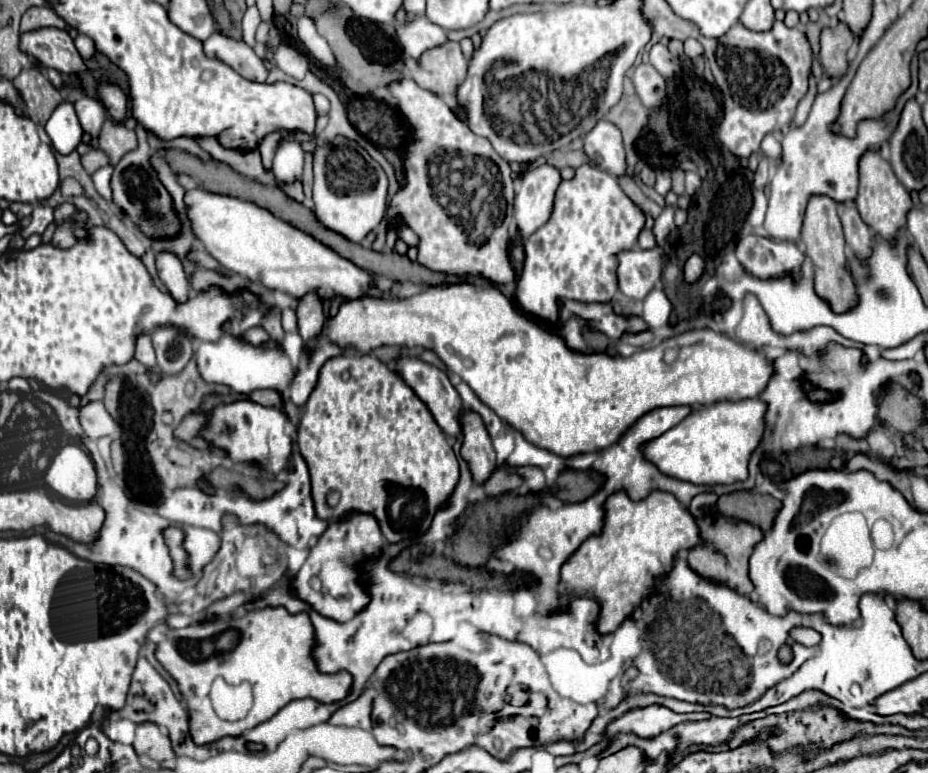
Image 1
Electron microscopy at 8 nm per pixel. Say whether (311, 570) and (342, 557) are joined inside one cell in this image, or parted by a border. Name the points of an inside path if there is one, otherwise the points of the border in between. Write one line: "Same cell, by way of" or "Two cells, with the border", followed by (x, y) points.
Same cell, by way of (316, 559)

